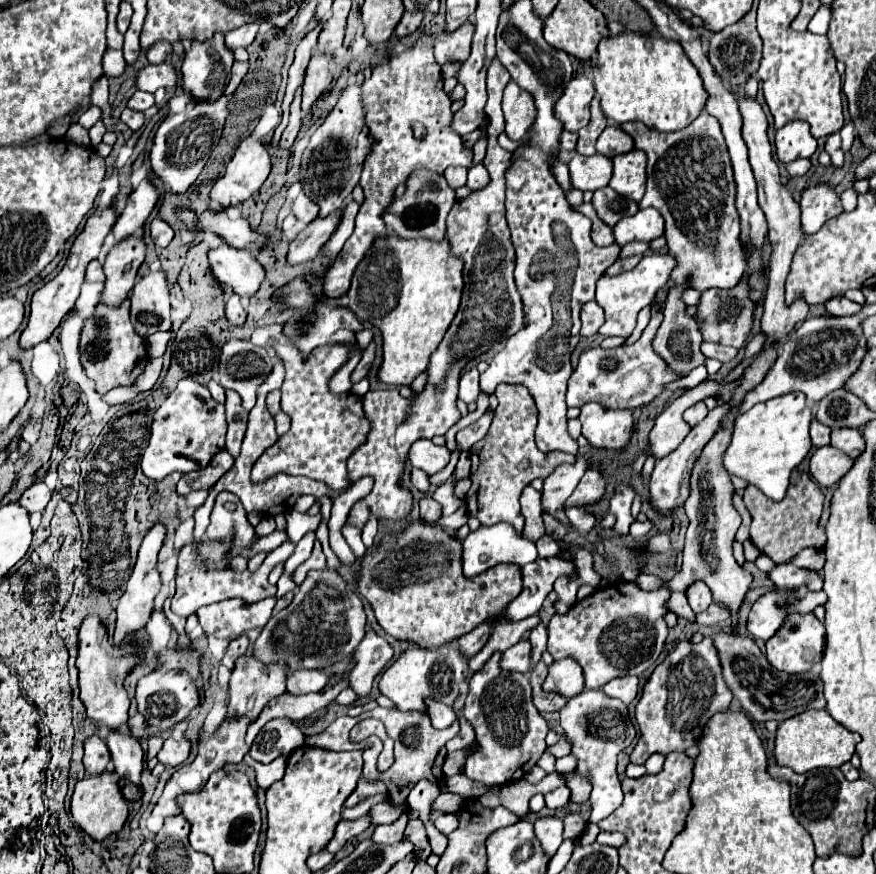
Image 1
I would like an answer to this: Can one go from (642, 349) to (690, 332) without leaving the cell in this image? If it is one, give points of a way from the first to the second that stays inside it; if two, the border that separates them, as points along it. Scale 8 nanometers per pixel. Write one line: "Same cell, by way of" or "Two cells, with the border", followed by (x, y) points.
Two cells, with the border (667, 299), (663, 310), (663, 321), (654, 337), (653, 348), (660, 354), (660, 357), (664, 358), (670, 369), (681, 374), (681, 376)

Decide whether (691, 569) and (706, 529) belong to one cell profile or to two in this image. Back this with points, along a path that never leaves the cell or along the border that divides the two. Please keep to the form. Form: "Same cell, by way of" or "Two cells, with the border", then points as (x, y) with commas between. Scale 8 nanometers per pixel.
Same cell, by way of (694, 556)

